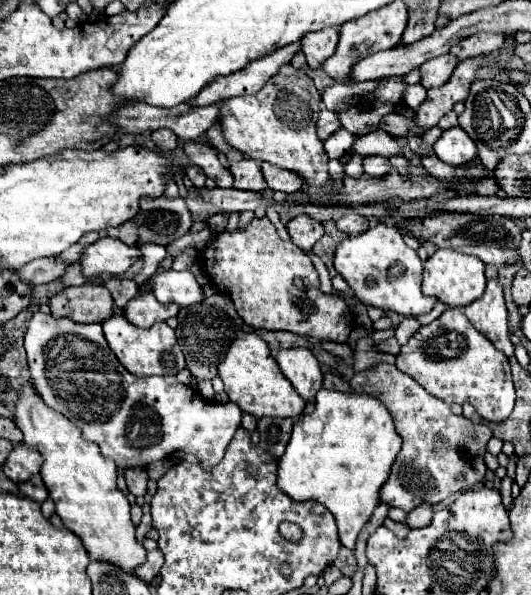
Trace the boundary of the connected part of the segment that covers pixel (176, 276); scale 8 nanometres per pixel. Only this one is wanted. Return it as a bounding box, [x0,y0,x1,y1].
[151,270,203,306]

